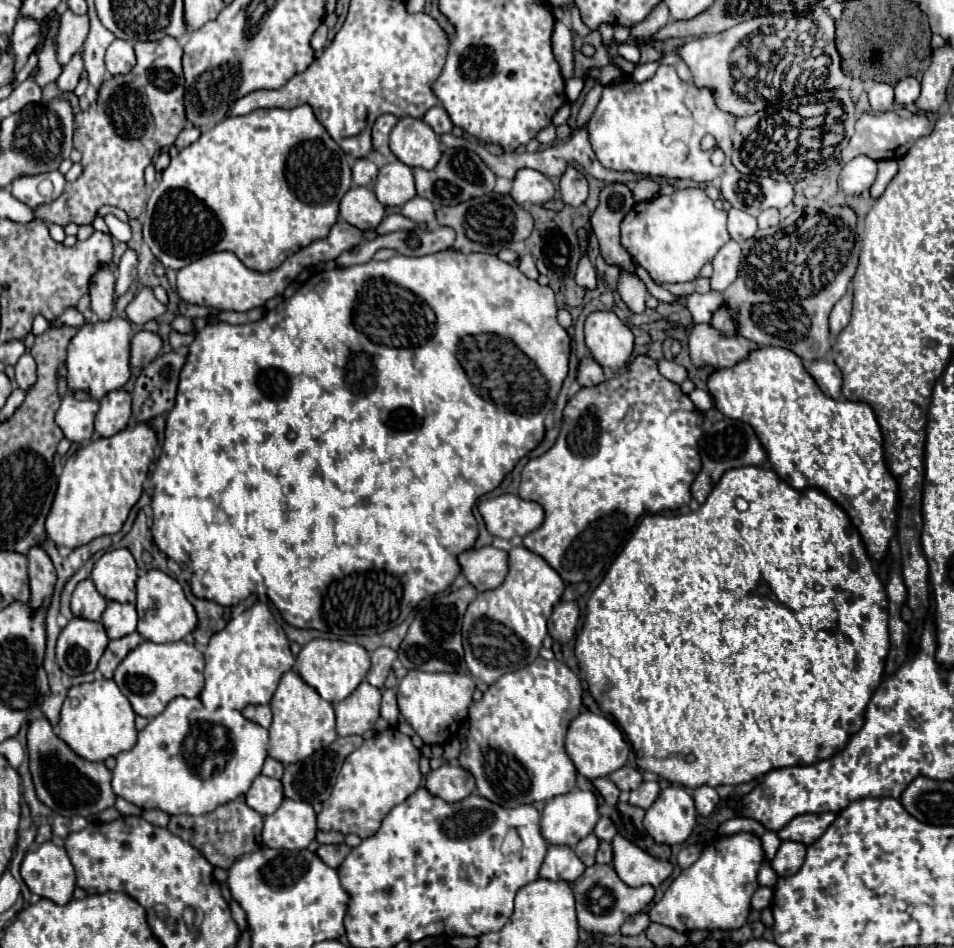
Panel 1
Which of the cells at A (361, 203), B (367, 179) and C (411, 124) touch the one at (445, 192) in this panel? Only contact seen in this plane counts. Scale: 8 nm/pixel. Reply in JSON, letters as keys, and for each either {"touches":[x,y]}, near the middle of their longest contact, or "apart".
{"A":"apart","B":"apart","C":{"touches":[434,167]}}

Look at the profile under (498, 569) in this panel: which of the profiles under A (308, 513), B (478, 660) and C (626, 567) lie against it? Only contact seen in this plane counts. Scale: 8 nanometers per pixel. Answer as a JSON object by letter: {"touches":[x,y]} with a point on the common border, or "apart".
{"A":{"touches":[458,561]},"B":{"touches":[504,577]},"C":"apart"}

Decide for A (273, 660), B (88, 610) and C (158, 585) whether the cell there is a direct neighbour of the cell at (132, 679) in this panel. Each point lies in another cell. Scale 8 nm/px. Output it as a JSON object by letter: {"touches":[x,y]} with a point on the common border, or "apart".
{"A":{"touches":[202,672]},"B":"apart","C":{"touches":[163,642]}}

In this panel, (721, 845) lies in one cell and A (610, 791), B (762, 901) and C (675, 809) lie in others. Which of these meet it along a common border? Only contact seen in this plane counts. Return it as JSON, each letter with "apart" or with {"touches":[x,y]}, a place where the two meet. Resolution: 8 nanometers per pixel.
{"A":"apart","B":{"touches":[752,895]},"C":"apart"}

